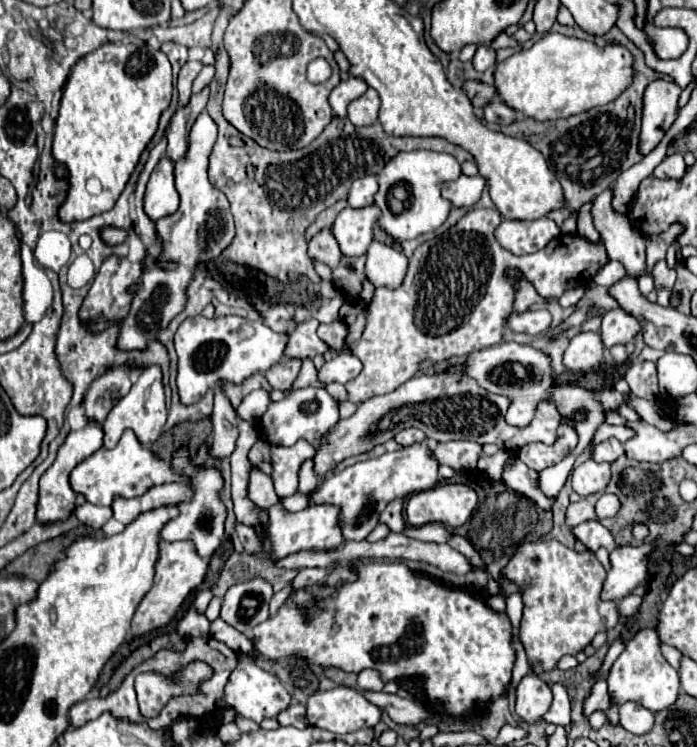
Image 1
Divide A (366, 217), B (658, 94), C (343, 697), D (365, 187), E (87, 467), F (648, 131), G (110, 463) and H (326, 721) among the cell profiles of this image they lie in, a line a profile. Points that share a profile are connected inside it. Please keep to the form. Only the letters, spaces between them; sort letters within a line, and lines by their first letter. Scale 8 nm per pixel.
A
B F
C H
D
E G

